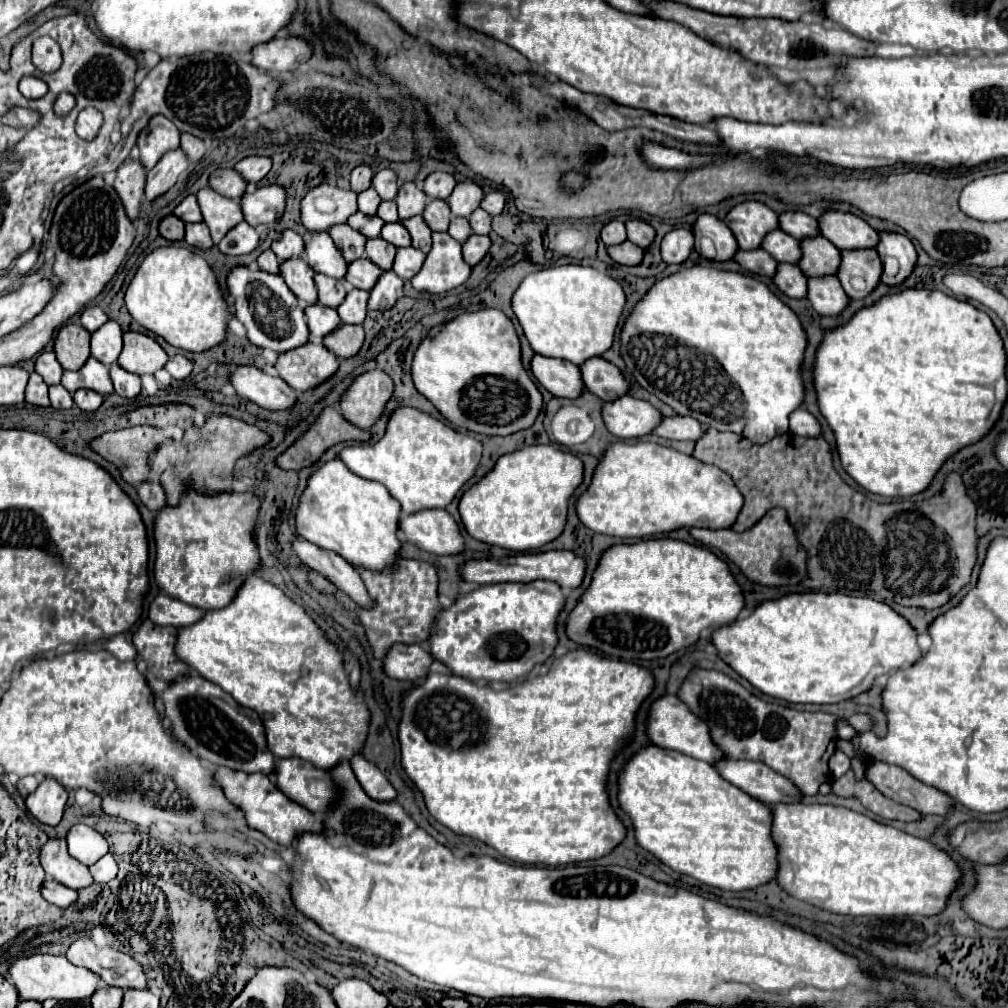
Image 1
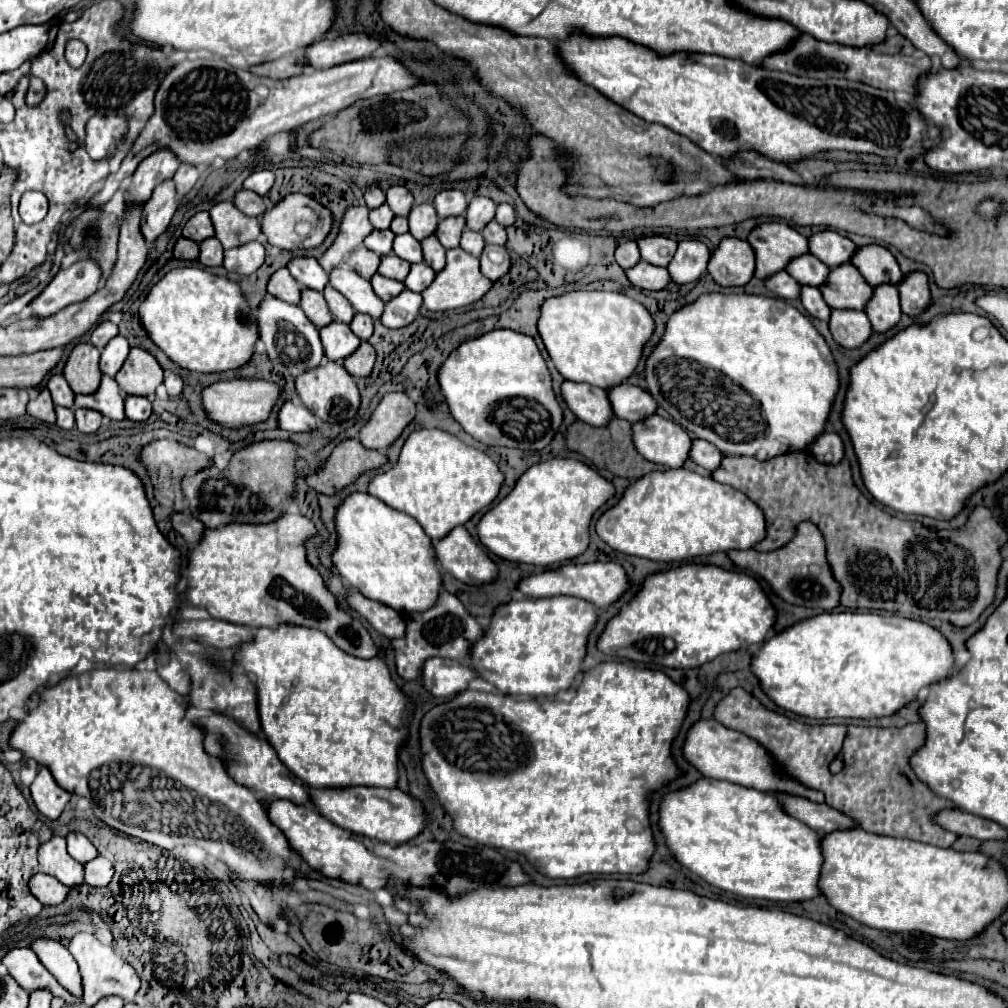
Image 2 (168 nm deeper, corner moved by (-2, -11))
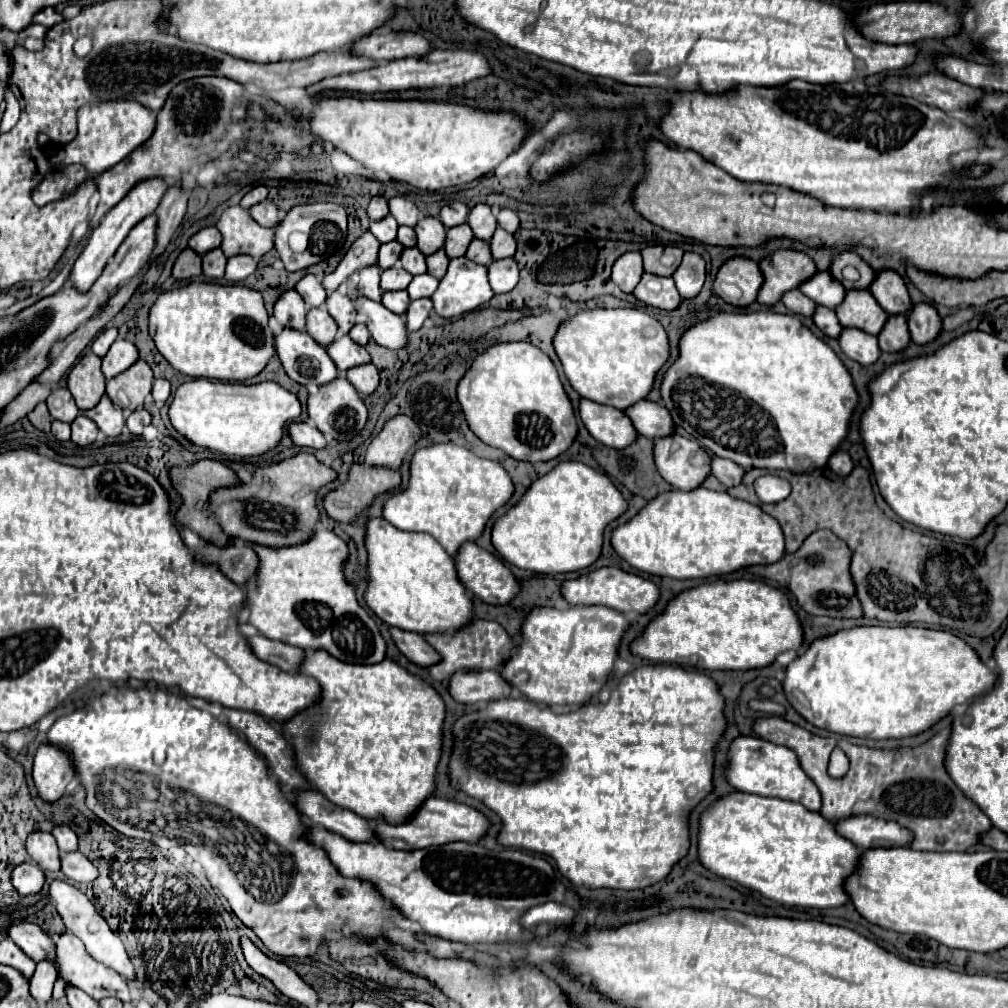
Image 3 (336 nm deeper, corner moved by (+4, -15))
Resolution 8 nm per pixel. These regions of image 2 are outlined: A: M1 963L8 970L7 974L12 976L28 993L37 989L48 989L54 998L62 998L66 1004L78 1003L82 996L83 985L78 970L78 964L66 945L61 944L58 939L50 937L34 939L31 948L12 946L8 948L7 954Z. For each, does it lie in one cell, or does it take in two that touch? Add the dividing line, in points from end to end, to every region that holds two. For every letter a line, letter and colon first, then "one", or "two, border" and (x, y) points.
A: two, border (31, 948), (47, 971), (62, 986), (79, 998)

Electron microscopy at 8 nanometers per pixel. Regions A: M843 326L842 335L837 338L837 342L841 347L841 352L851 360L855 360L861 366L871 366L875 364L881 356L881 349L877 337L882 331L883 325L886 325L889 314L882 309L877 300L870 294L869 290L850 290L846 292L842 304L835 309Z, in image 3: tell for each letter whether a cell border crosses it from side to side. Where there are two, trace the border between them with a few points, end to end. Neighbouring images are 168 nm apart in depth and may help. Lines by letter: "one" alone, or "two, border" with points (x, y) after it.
A: two, border (843, 328), (857, 327), (876, 337)

